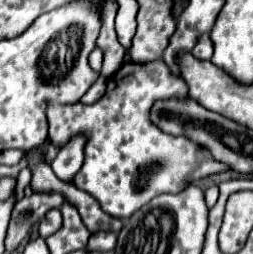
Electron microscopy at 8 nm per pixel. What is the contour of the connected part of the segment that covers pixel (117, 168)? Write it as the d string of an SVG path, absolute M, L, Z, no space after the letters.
M165 62L149 64L123 64L107 82L105 96L93 106L85 104L49 104L49 138L61 146L69 136L85 134L89 138L85 146L83 170L73 178L75 186L91 194L101 208L115 218L129 218L141 206L149 204L163 192L177 194L187 184L205 176L225 172L225 164L217 164L205 148L197 148L191 140L179 136L167 136L165 132L149 124L149 108L153 100L169 96L187 96L185 82L173 80Z

